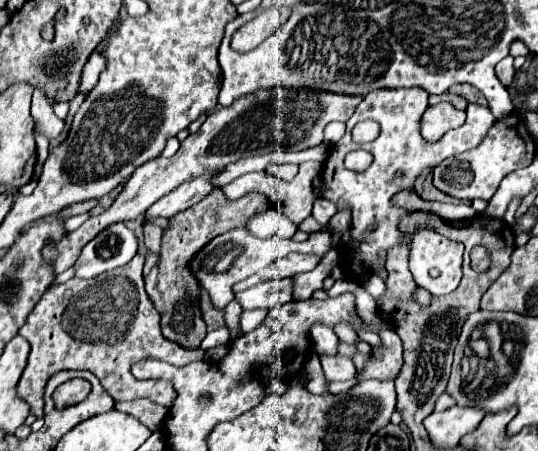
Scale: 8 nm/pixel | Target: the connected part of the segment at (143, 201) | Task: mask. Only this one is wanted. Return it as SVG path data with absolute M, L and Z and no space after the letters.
M274 86L274 90L256 90L252 96L238 98L228 108L214 108L202 128L196 134L190 134L172 158L160 156L140 166L130 176L124 190L118 194L116 202L108 210L104 210L100 216L88 218L78 230L68 232L56 246L46 246L44 258L48 258L54 264L54 272L60 274L66 268L74 266L82 246L90 242L98 232L114 222L132 220L144 214L148 206L178 188L182 182L196 178L208 170L224 168L246 156L266 154L272 150L300 152L318 146L322 144L322 132L326 124L330 120L348 122L360 102L362 96L358 94L328 94L326 90L292 90L284 86Z

